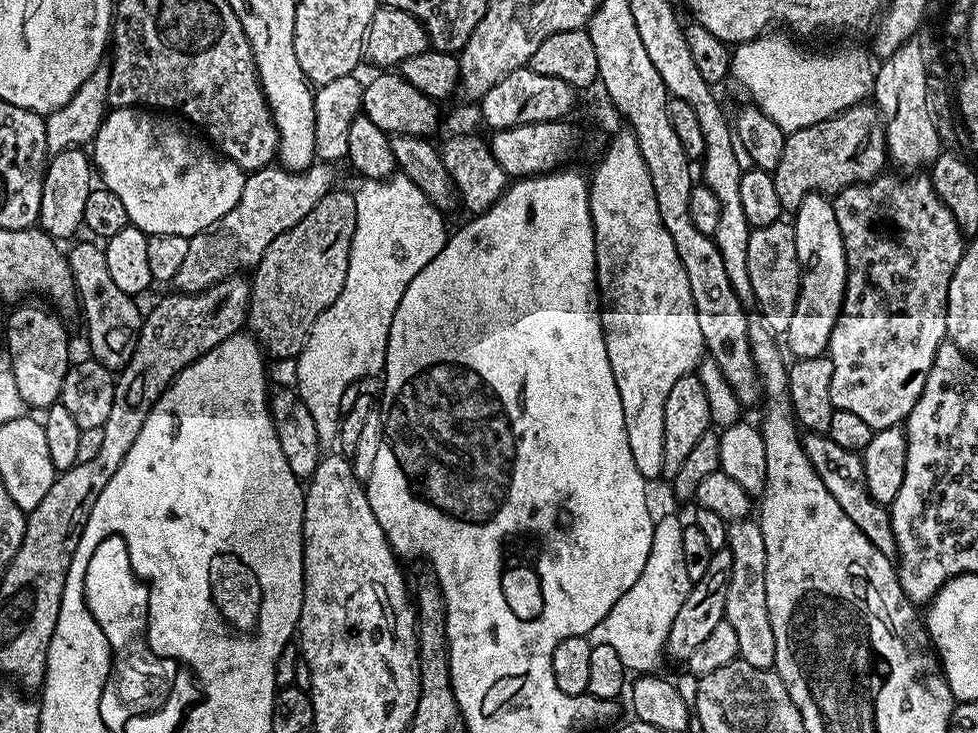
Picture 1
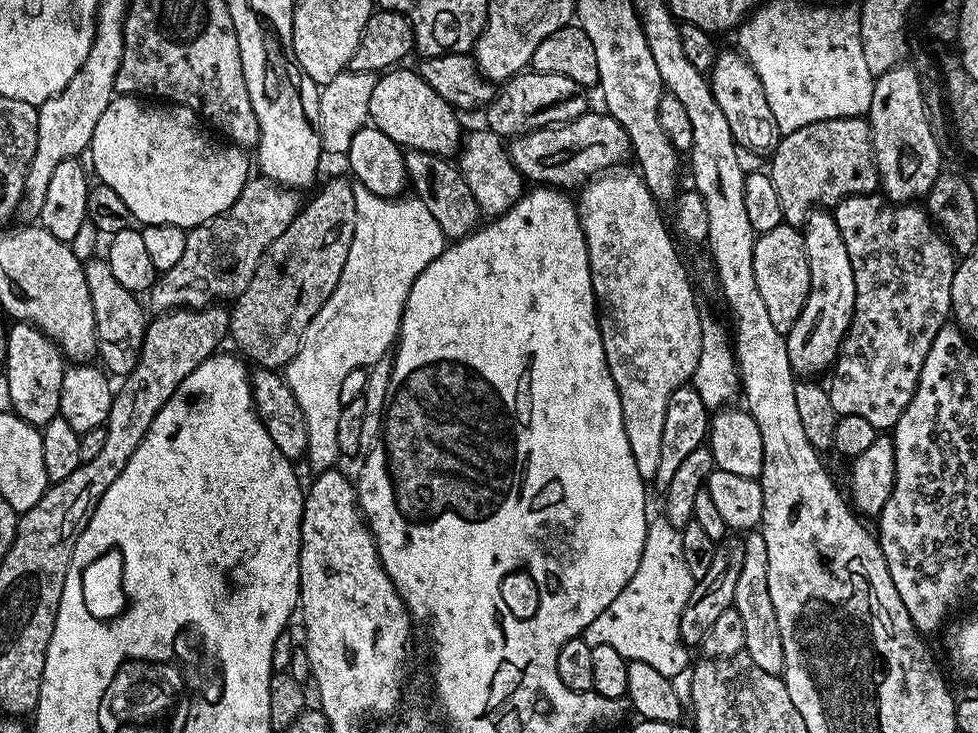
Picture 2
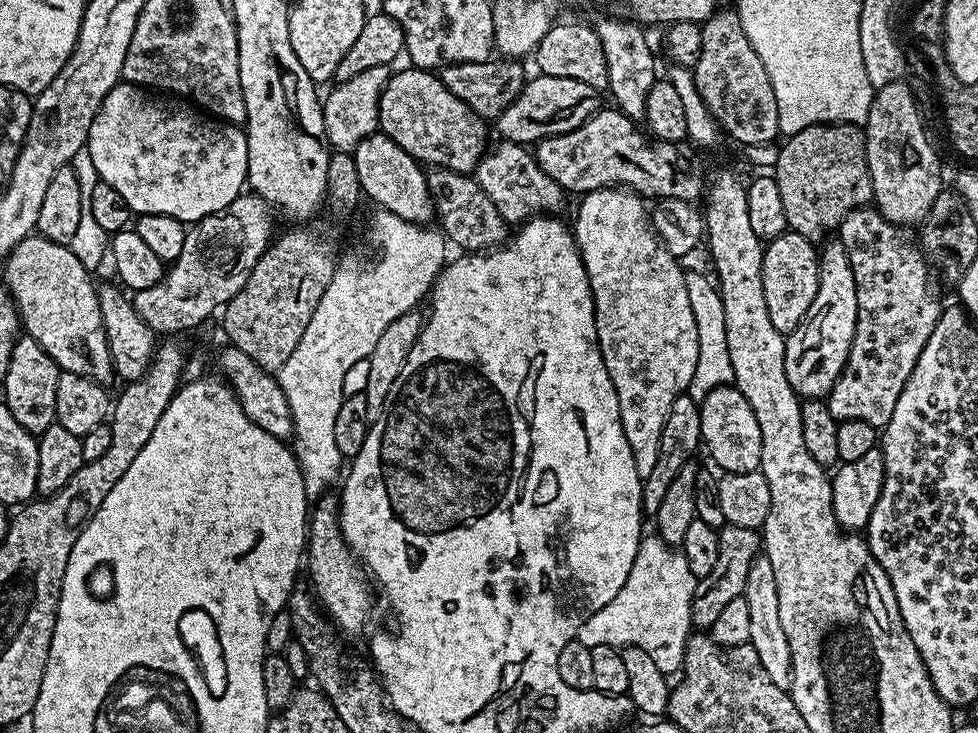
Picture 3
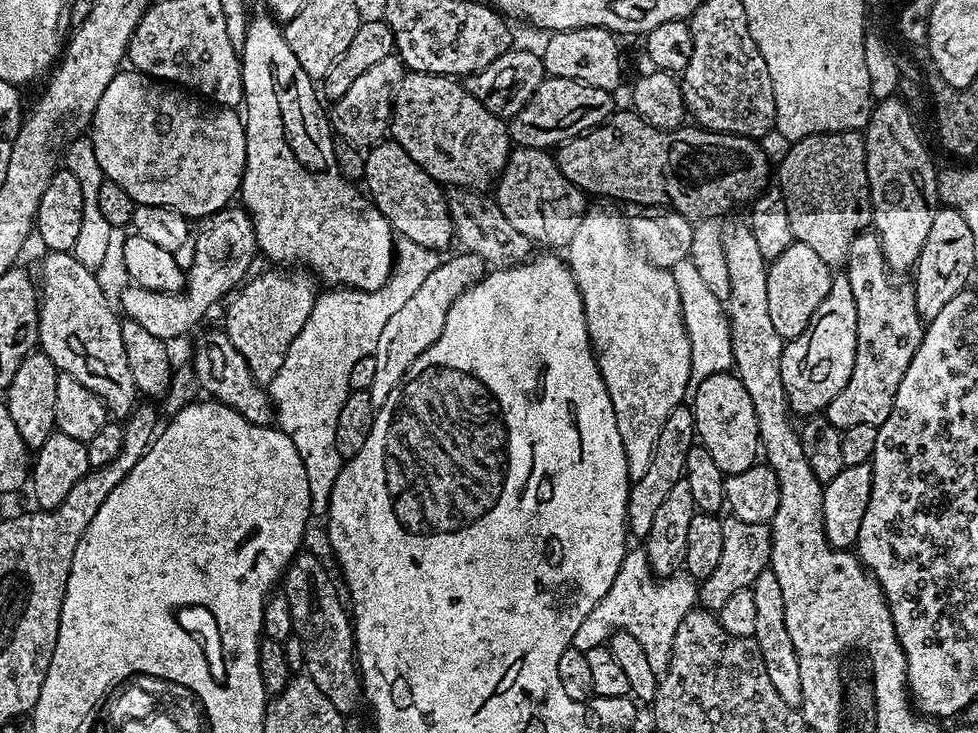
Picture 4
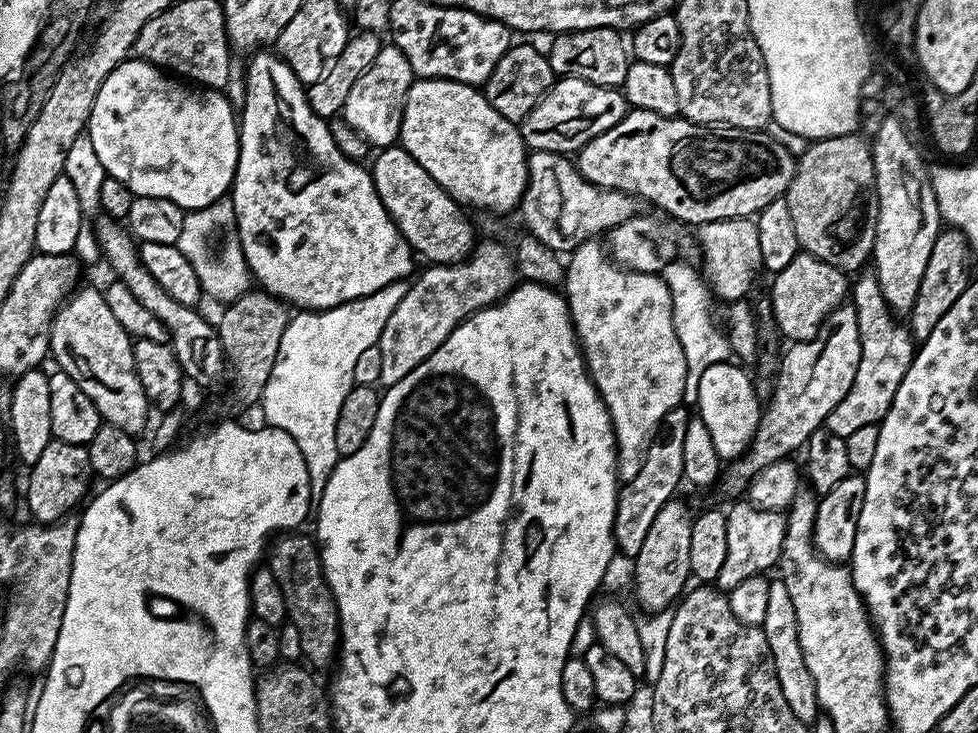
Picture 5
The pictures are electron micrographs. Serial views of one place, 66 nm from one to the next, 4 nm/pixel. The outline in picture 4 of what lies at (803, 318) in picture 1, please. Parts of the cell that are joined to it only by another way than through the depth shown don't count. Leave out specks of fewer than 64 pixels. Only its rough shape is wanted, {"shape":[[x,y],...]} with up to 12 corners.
{"shape":[[847,275],[785,343],[782,386],[800,418],[850,382],[858,322]]}

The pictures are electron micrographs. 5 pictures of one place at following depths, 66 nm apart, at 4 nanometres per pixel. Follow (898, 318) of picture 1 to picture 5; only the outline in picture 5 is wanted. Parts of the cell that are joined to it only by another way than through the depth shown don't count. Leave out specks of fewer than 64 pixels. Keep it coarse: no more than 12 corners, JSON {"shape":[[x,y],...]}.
{"shape":[[875,275],[850,288],[858,370],[826,427],[879,424],[914,355],[912,333]]}

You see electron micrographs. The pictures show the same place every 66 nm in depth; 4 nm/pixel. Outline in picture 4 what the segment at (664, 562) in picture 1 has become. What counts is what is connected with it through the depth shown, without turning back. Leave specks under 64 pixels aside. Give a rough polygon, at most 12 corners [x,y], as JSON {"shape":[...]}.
{"shape":[[629,549],[606,597],[575,630],[589,652],[626,632],[659,678],[699,599],[686,572],[656,576]]}

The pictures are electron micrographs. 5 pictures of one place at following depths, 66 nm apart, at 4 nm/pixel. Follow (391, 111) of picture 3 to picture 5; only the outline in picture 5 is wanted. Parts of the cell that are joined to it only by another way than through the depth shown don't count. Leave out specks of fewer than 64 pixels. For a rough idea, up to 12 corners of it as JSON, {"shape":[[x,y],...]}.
{"shape":[[413,79],[398,144],[469,209],[528,188],[520,129],[479,87]]}

